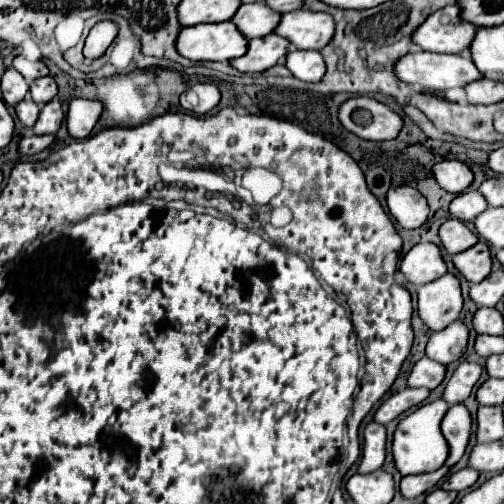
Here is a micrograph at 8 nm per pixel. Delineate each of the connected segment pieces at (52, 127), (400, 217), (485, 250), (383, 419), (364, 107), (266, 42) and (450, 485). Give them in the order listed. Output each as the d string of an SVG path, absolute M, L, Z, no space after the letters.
M54 98L52 102L44 104L40 110L40 116L34 124L34 134L54 134L58 132L58 128L62 126L64 120L64 112L62 112L62 104L58 98Z
M410 186L390 188L386 200L388 200L390 214L396 218L396 222L402 228L408 228L408 230L420 228L430 214L426 198Z
M478 242L476 246L472 246L470 250L464 250L456 256L452 256L454 266L464 274L464 278L472 284L482 282L492 268L492 256L490 256L490 248L486 242Z
M404 388L402 392L396 392L382 402L382 406L374 414L374 420L380 424L388 424L390 420L398 418L402 412L422 404L428 396L430 396L428 388Z
M356 96L342 104L338 114L342 126L364 140L394 140L404 120L376 98Z
M278 34L254 38L248 44L248 52L230 64L240 72L264 72L286 58L290 42Z
M464 468L464 470L454 472L448 478L444 478L442 488L444 490L456 490L456 492L460 492L460 490L472 488L476 484L476 480L478 480L478 472L472 470L472 468Z

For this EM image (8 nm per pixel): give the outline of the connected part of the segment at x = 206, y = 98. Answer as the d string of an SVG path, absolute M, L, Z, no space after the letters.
M194 84L180 96L182 108L198 116L208 114L218 102L220 102L220 90L214 84Z

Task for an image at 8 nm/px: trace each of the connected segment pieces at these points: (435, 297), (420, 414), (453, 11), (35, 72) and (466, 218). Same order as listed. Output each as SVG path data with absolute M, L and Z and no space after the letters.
M444 274L418 288L418 314L430 330L444 330L460 316L460 310L462 292L454 274Z
M436 400L436 402L430 402L430 404L420 406L418 410L414 410L412 414L408 414L408 416L398 424L398 428L396 428L396 432L394 432L392 452L394 452L396 468L400 470L402 476L432 472L432 470L438 470L438 468L444 464L444 460L446 460L448 454L450 454L450 448L448 448L446 438L442 436L440 422L442 422L444 414L448 412L448 408L450 408L450 406L448 406L446 400Z
M448 4L428 16L428 20L416 30L414 44L428 52L464 54L470 50L476 30L478 26L460 18L458 4Z
M16 56L14 58L14 68L28 80L28 82L32 82L32 80L36 80L36 78L42 78L42 76L48 76L48 66L42 62L42 60L38 60L38 62L30 62L30 60L26 60L24 56Z
M466 190L452 200L450 214L462 222L474 222L474 218L482 214L486 208L488 202L478 190Z

